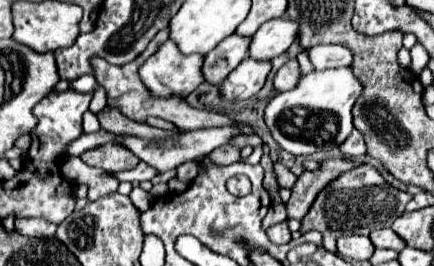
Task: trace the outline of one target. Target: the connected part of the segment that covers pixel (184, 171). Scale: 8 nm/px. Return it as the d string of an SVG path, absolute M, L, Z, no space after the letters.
M189 161L189 163L183 163L177 167L177 179L185 181L185 183L193 181L197 177L197 173L199 173L199 161Z

